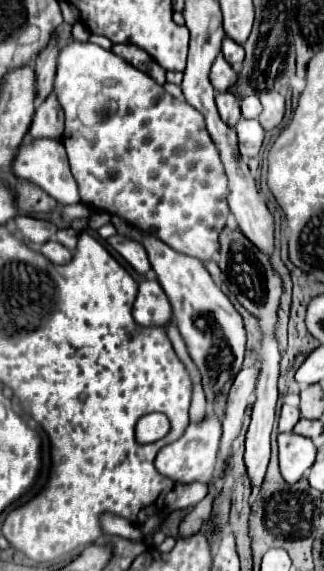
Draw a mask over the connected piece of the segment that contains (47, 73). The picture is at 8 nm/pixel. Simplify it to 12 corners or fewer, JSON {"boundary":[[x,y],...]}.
{"boundary":[[52,37],[34,61],[36,105],[52,93],[58,47]]}

